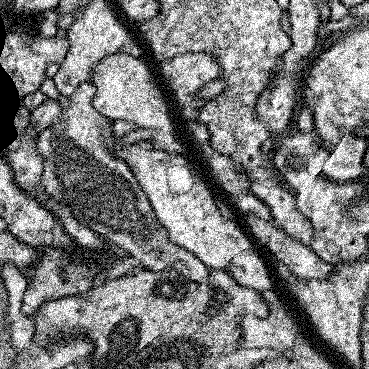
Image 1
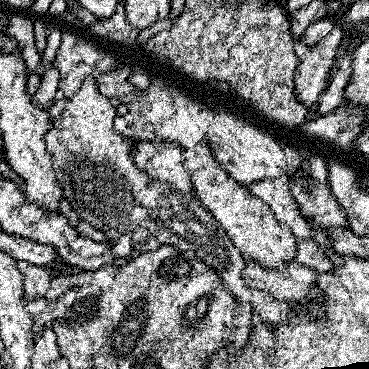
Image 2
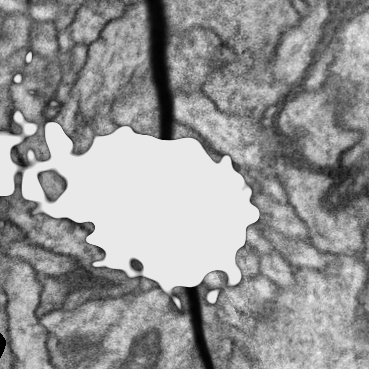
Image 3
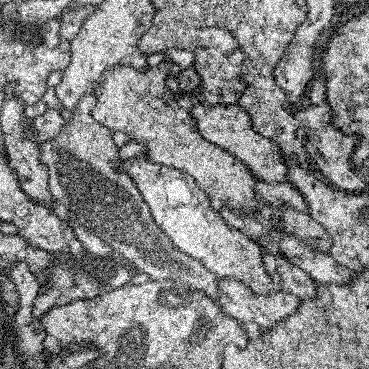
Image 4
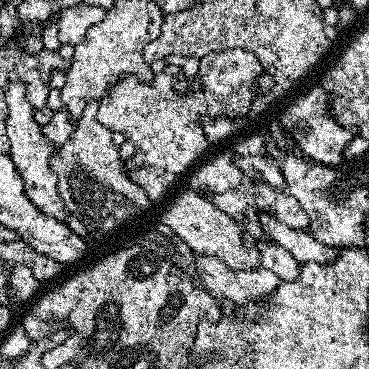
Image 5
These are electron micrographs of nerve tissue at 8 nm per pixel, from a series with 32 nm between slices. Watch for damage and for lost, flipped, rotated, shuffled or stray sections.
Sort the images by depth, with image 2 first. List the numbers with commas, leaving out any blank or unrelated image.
2, 3, 5, 4, 1

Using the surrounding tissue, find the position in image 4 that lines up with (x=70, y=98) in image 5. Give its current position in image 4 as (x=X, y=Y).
(x=67, y=92)

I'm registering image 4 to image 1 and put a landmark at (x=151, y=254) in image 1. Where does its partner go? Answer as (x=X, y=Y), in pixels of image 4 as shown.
(x=155, y=263)

